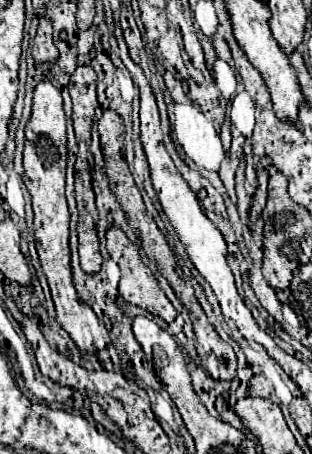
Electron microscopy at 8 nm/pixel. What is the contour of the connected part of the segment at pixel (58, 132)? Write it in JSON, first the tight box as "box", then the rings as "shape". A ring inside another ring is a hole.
{"box":[24,81,110,353],"shape":[[[42,81],[34,89],[34,105],[32,117],[26,127],[26,149],[24,149],[24,185],[32,195],[32,209],[34,209],[34,233],[38,243],[38,255],[42,263],[42,271],[48,279],[52,299],[56,305],[56,321],[72,341],[78,345],[80,351],[96,353],[102,351],[110,343],[110,335],[104,323],[96,317],[92,307],[82,303],[78,297],[74,283],[72,283],[72,269],[70,269],[70,245],[68,245],[68,225],[70,213],[64,197],[66,185],[66,115],[62,109],[62,95],[50,83]]]}

